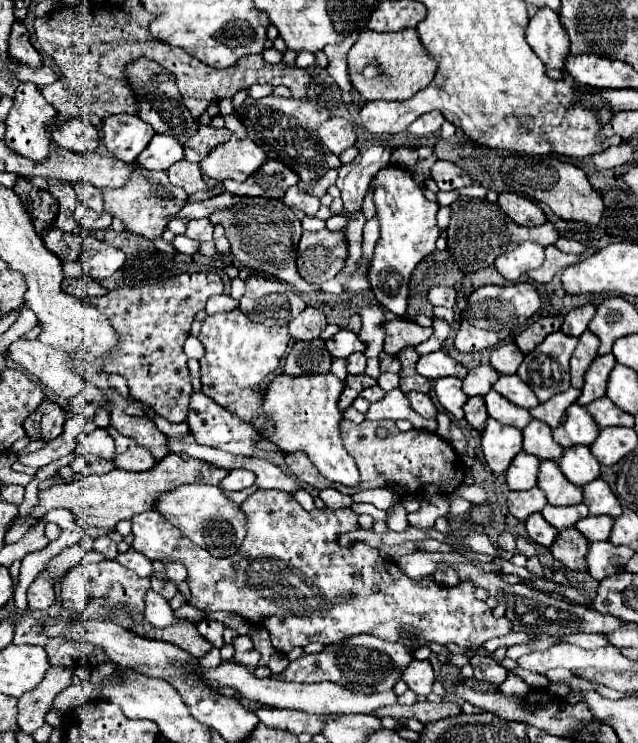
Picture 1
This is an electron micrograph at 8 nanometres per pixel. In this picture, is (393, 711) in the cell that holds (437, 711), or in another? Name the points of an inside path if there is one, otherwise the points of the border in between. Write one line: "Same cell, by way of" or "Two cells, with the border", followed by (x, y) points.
Same cell, by way of (415, 709)

